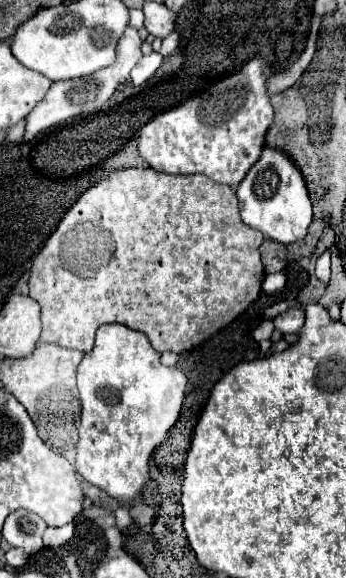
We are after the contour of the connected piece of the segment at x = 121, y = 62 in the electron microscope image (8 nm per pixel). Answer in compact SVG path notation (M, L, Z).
M127 27L123 37L119 39L119 45L117 45L117 59L115 59L115 65L109 65L107 69L101 69L101 71L95 71L93 75L87 75L87 77L81 77L81 79L67 79L67 81L57 81L49 87L47 95L43 97L43 101L27 115L27 129L25 129L25 135L21 141L31 141L39 131L55 125L55 123L63 123L71 117L77 117L81 113L93 113L97 111L103 103L107 103L111 99L111 95L129 81L129 71L137 65L137 61L143 57L141 53L141 37L137 33L137 29L133 27Z

